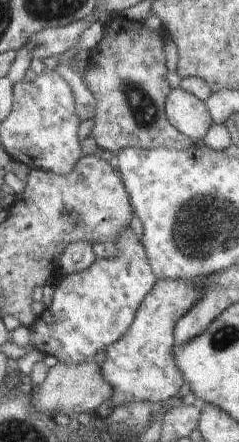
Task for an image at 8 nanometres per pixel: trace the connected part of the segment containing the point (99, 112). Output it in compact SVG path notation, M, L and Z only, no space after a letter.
M119 16L112 23L105 25L104 34L92 51L88 66L83 72L82 79L96 101L96 114L93 117L90 136L95 137L94 143L99 149L110 150L115 155L117 151L128 147L146 150L169 148L179 151L190 148L195 141L177 131L177 128L169 123L164 110L166 97L172 90L167 77L169 70L165 66L165 42L158 31L146 25L134 25L133 29L128 29L132 23L143 24Z

